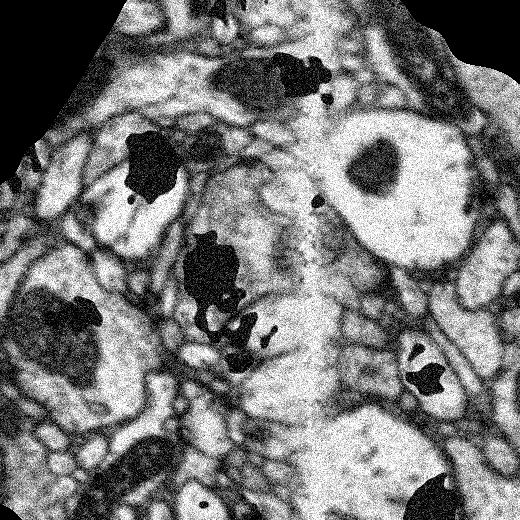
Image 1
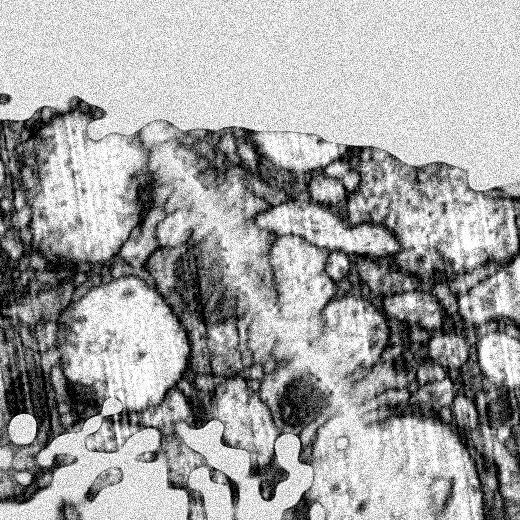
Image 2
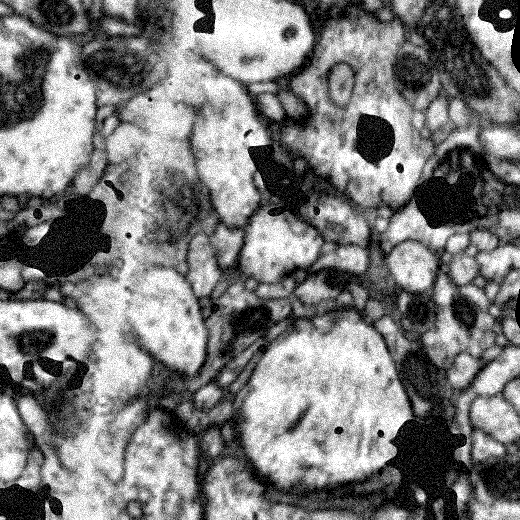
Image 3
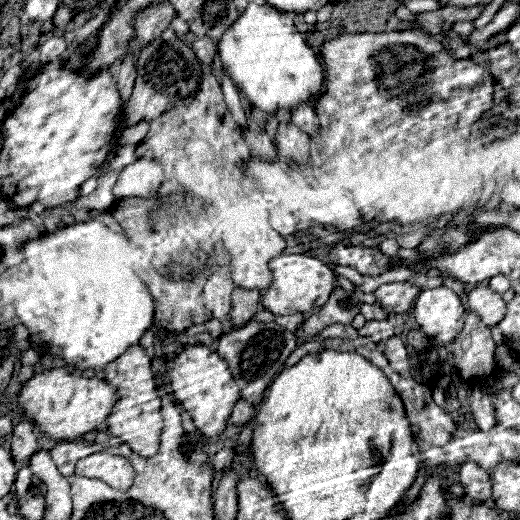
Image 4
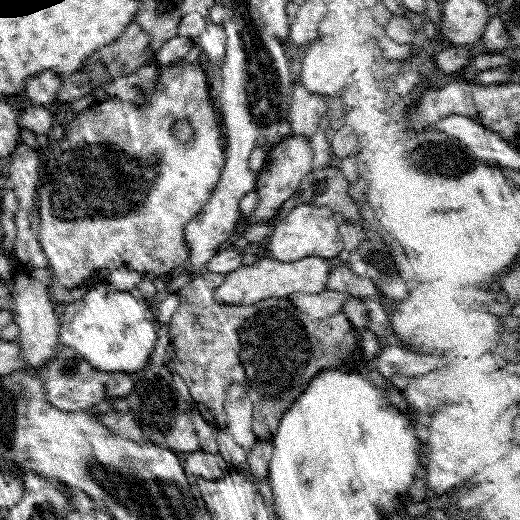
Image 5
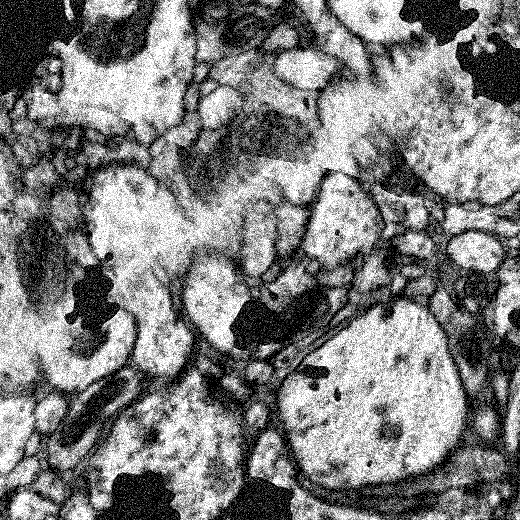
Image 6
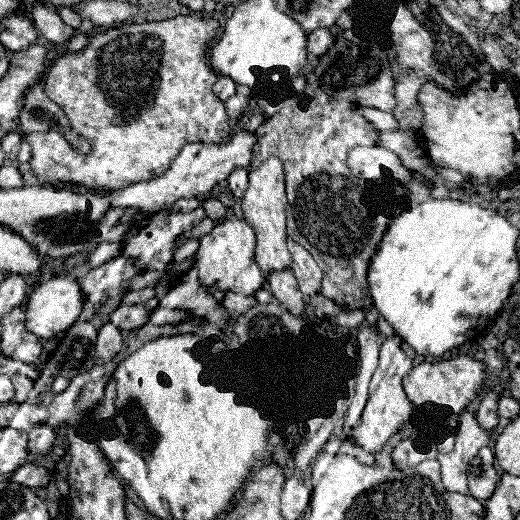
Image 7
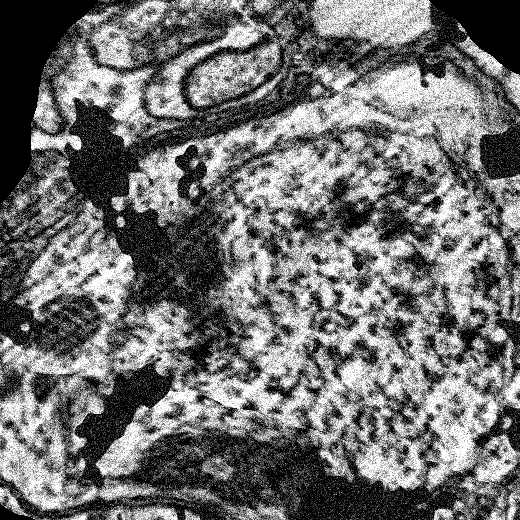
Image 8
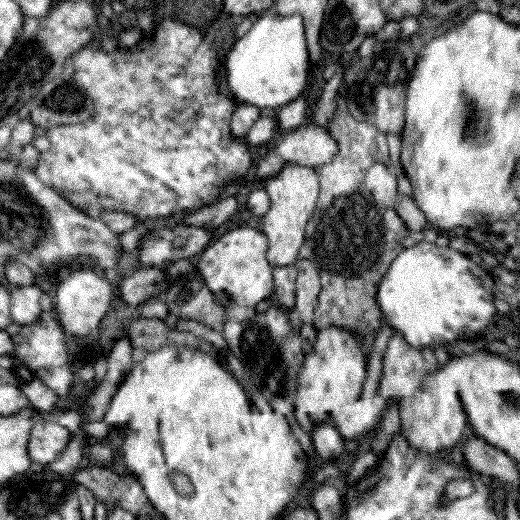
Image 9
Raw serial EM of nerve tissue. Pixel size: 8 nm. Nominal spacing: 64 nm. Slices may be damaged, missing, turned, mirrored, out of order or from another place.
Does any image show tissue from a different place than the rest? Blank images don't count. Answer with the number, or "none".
8

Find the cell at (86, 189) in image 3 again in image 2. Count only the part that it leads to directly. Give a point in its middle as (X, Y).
(135, 252)

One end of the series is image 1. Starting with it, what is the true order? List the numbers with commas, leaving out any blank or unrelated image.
1, 5, 7, 4, 2, 9, 6, 3

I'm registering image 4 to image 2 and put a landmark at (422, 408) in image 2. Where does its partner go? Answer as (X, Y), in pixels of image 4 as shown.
(364, 347)

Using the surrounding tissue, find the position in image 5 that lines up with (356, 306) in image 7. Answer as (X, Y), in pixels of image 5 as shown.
(358, 351)

